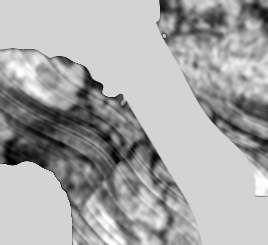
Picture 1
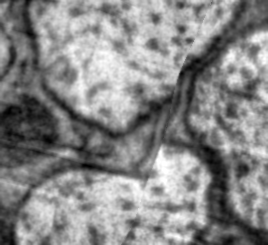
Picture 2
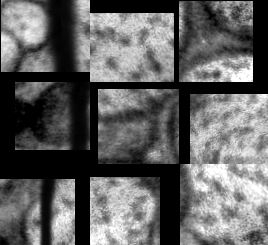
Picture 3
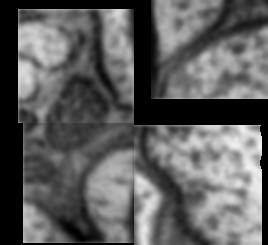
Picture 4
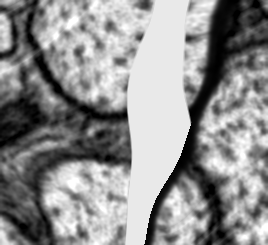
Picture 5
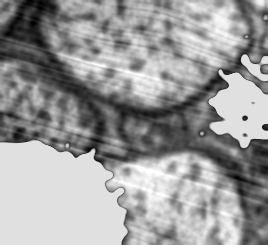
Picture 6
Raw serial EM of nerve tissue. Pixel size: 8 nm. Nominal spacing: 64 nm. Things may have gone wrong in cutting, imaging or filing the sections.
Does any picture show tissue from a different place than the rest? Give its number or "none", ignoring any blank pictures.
1

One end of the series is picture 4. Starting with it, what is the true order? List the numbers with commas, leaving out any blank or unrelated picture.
4, 2, 3, 5, 6

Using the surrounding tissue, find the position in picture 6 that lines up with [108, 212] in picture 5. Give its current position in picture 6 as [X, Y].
[179, 210]

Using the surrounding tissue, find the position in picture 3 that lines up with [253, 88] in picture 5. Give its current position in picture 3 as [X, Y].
[247, 102]

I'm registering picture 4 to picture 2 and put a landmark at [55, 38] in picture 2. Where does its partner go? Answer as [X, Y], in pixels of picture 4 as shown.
[115, 35]

